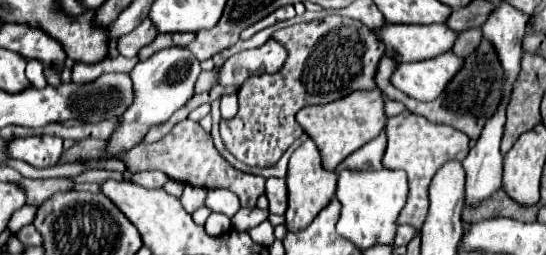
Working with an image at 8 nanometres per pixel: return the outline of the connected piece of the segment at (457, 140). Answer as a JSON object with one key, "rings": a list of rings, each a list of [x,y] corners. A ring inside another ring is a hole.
{"rings":[[[410,111],[390,117],[386,121],[386,135],[388,135],[388,147],[386,147],[382,163],[388,169],[404,169],[408,173],[408,187],[410,187],[408,201],[398,215],[398,225],[412,225],[420,229],[428,211],[428,185],[434,173],[450,159],[462,161],[470,151],[468,149],[470,139],[450,125],[430,123],[428,119],[414,115]]]}

